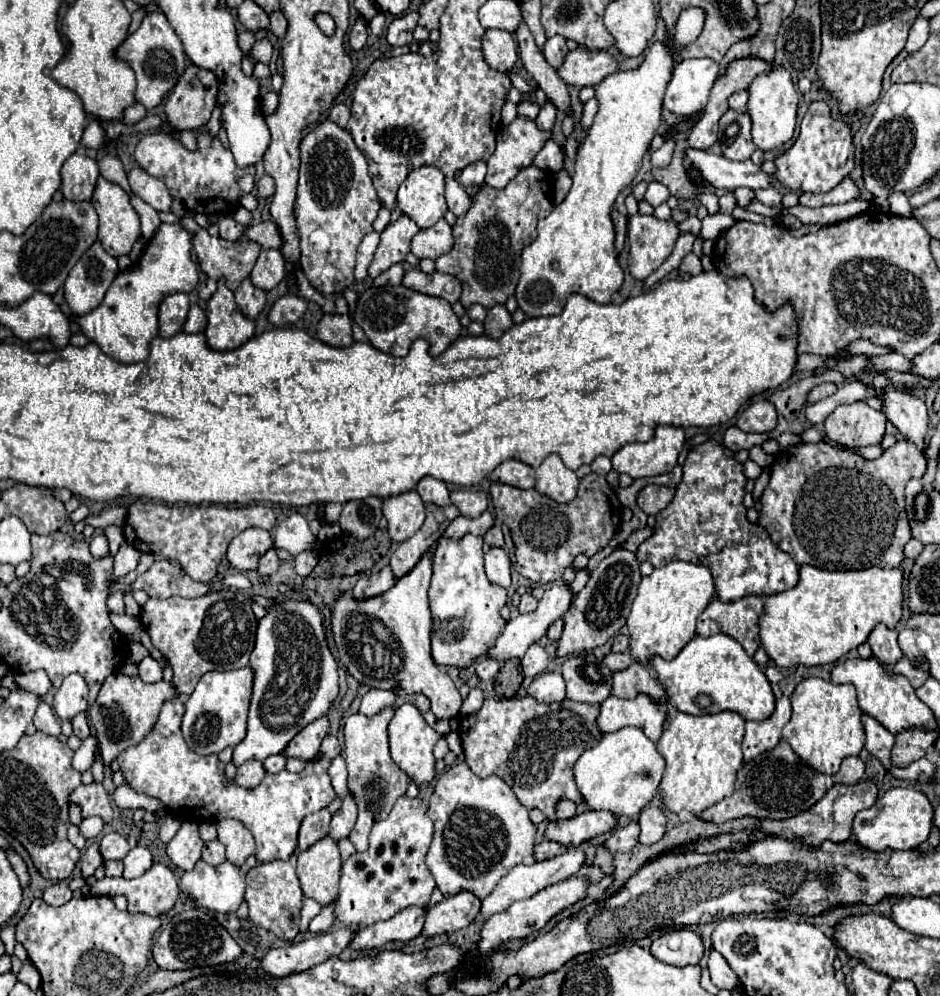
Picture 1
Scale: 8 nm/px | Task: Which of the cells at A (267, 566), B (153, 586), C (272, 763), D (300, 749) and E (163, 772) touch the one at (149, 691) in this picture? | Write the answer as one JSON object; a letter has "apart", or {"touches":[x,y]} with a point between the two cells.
{"A":"apart","B":"apart","C":"apart","D":"apart","E":{"touches":[149,729]}}

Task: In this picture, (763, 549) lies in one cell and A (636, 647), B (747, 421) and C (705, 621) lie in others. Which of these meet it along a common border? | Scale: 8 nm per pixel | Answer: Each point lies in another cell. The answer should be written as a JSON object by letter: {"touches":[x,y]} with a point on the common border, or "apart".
{"A":{"touches":[696,563]},"B":"apart","C":{"touches":[740,598]}}

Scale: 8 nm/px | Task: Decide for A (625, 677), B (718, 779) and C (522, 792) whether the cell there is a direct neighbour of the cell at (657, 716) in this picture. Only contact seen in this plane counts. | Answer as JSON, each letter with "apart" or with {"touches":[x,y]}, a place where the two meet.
{"A":{"touches":[637,696]},"B":{"touches":[663,730]},"C":{"touches":[596,722]}}

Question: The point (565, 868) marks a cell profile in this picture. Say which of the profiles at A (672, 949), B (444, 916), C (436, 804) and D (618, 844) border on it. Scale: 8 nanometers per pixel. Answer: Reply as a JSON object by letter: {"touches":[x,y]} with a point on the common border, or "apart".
{"A":"apart","B":{"touches":[480,908]},"C":{"touches":[505,875]},"D":"apart"}

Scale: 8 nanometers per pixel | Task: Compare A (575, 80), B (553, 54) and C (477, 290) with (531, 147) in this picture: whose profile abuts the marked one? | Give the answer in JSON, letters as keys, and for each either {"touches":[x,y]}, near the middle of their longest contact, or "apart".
{"A":"apart","B":"apart","C":{"touches":[508,182]}}

